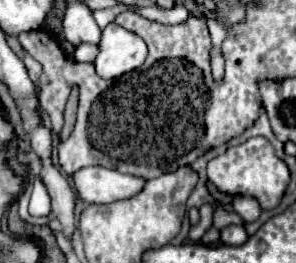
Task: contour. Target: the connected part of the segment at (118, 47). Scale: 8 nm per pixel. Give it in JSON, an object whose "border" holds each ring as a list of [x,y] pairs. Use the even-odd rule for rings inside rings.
{"border":[[[109,24],[103,30],[99,46],[101,52],[95,60],[95,68],[101,78],[119,78],[125,72],[139,68],[147,58],[145,42],[117,24]]]}

